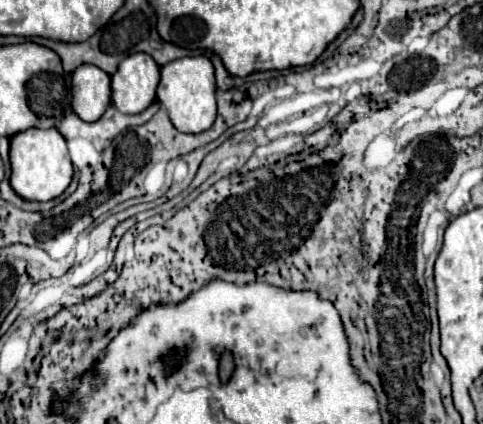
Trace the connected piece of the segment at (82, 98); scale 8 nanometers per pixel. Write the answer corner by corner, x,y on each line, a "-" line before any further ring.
80,65
72,73
72,109
82,121
96,121
110,105
110,75
96,65

